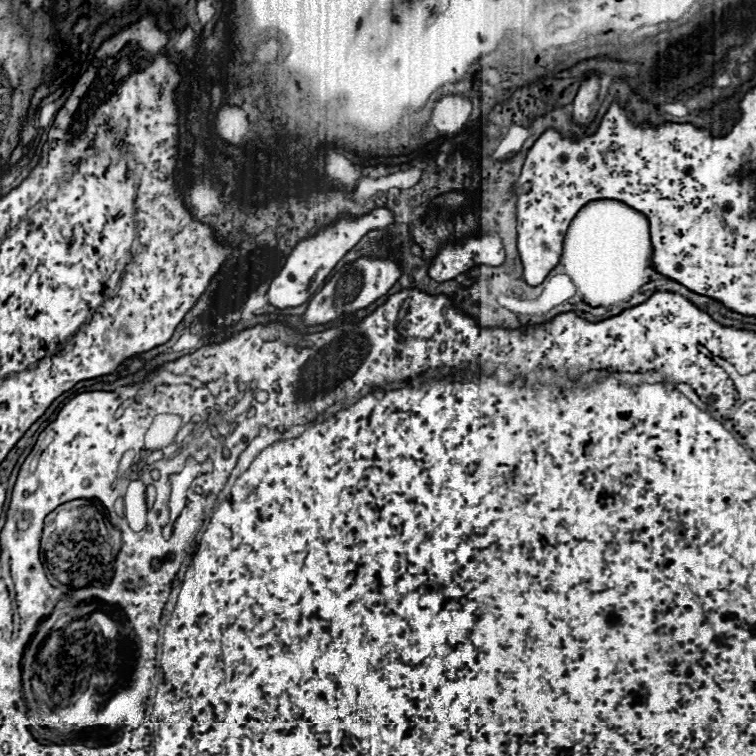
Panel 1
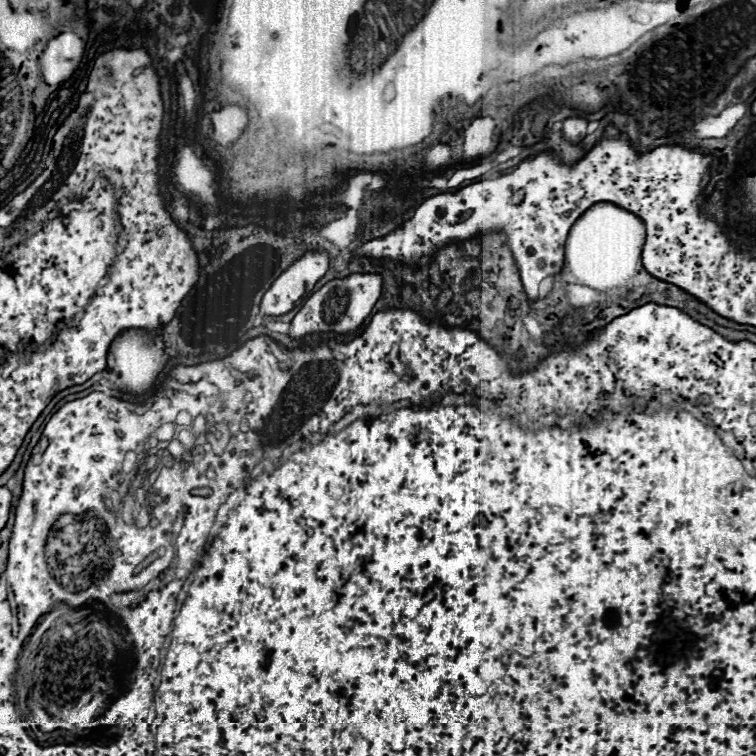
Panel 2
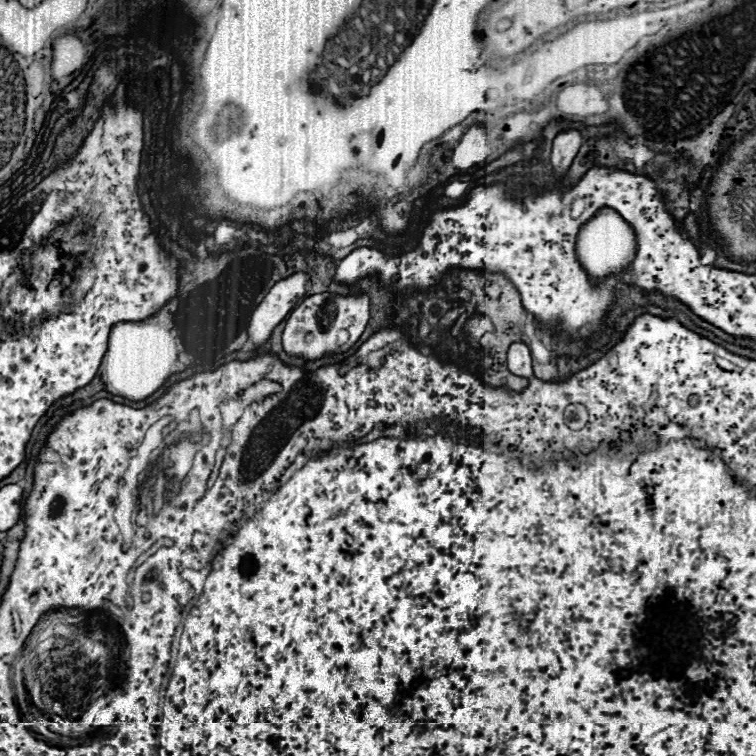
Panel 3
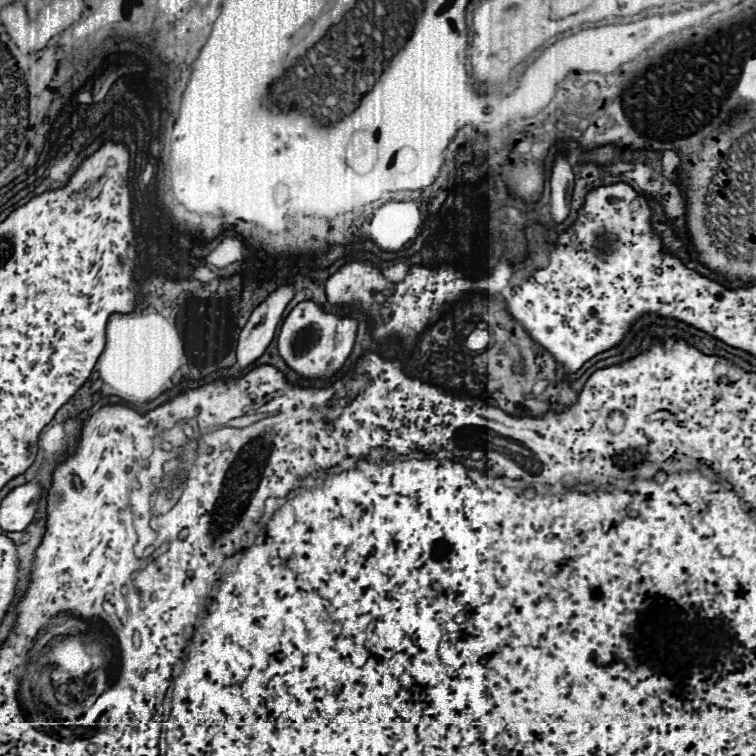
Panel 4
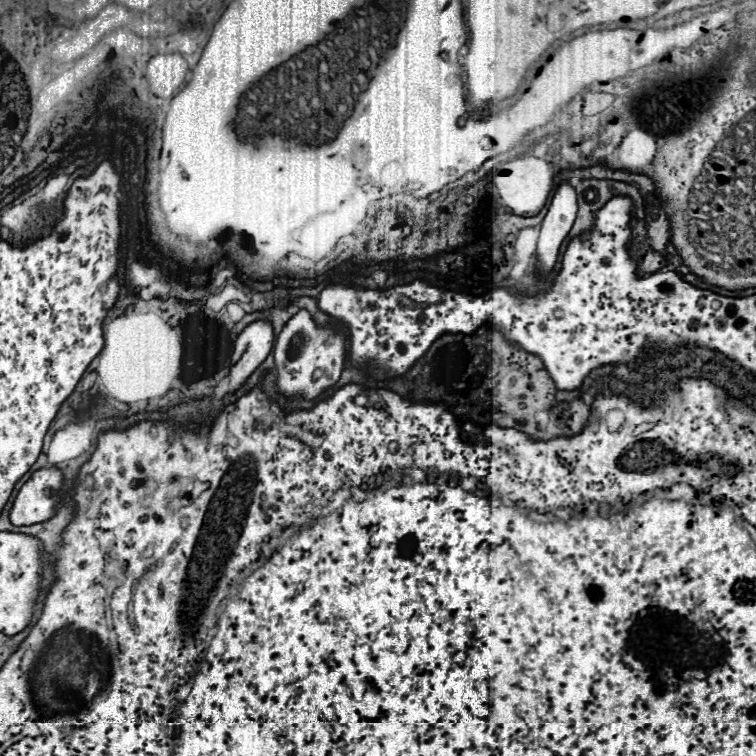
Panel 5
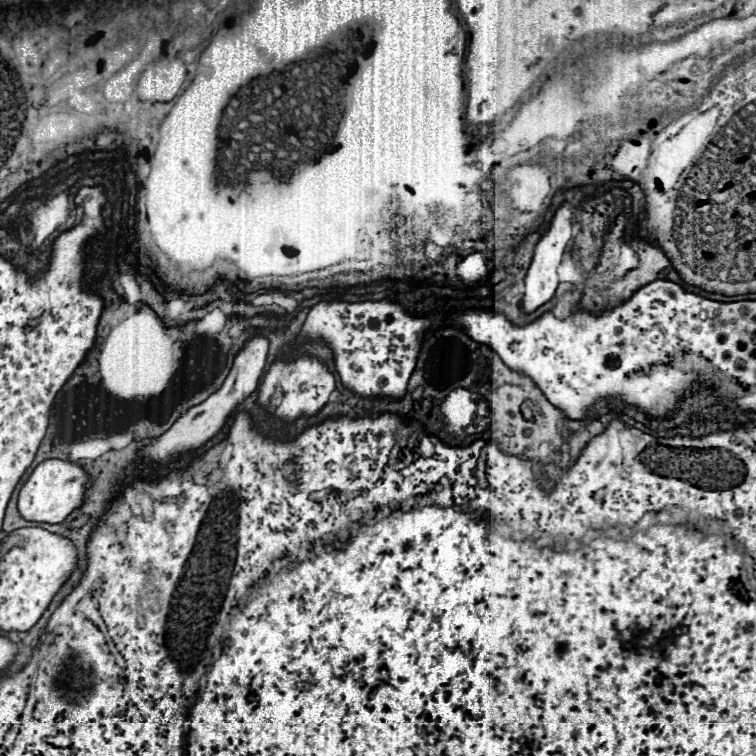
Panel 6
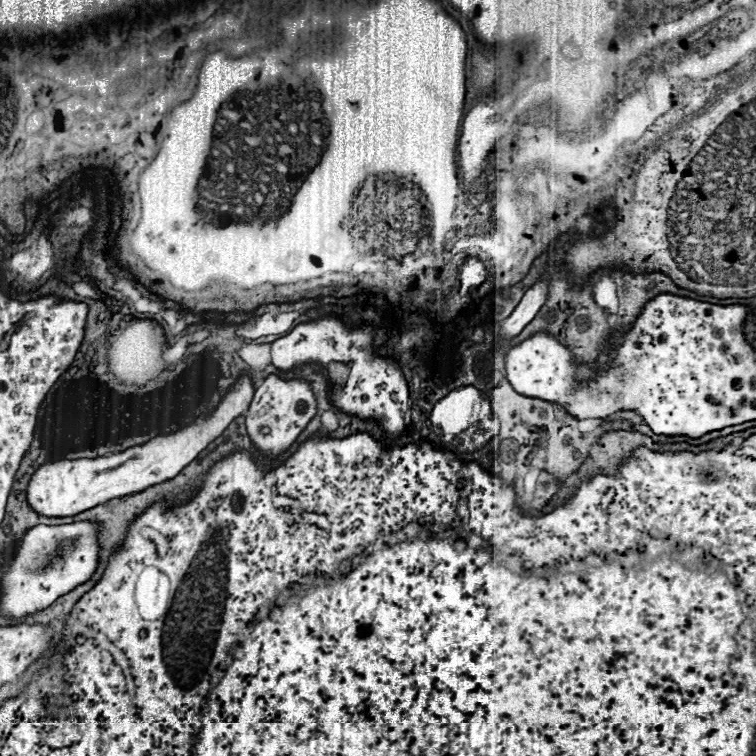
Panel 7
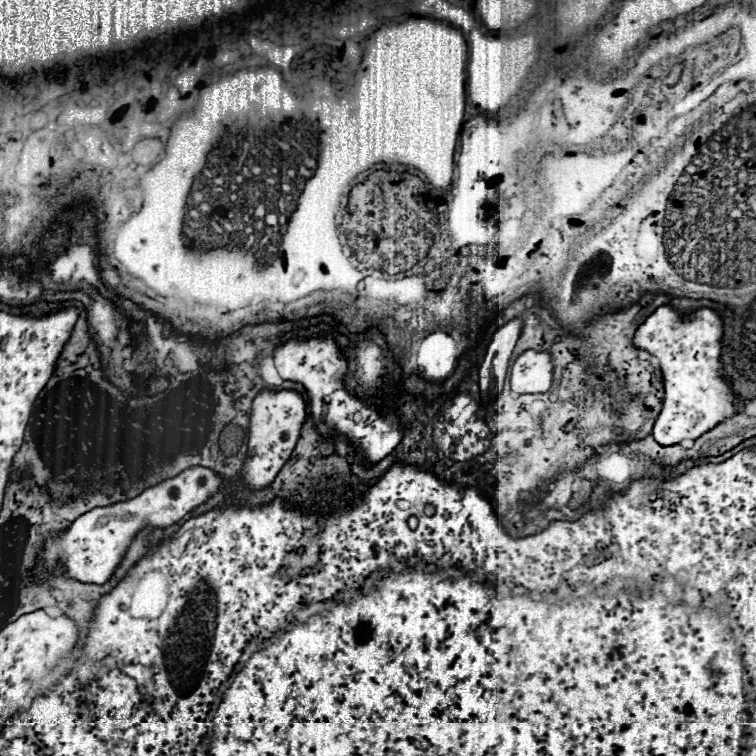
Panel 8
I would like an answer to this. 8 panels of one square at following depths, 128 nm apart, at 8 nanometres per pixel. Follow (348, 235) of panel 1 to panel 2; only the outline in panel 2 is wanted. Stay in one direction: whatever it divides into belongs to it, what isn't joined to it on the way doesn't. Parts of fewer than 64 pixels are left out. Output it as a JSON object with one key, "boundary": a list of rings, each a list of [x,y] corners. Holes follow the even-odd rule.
{"boundary":[[[306,252],[298,258],[284,274],[276,278],[272,288],[264,294],[260,312],[264,316],[276,318],[302,302],[306,296],[312,294],[314,284],[326,274],[328,270],[328,254],[326,252]]]}

